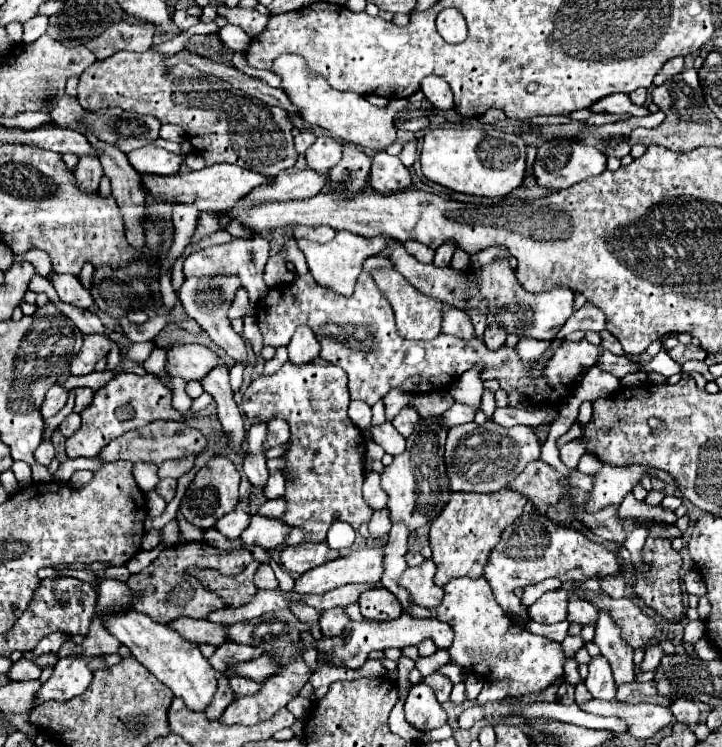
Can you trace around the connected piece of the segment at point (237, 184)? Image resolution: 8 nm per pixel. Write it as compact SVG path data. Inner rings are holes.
M230 163L204 167L200 171L190 171L184 175L170 175L170 177L144 175L142 177L142 183L148 189L150 197L162 197L166 201L176 201L176 203L194 203L194 205L198 205L200 211L214 211L214 213L232 209L252 189L266 185L270 181L274 181L274 177L266 177L262 173L254 173L250 169L242 169L242 167L230 165Z

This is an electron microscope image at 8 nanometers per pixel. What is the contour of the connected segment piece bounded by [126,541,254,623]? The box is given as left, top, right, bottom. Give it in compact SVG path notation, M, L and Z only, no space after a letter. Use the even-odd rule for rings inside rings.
M190 541L164 549L144 571L130 575L126 583L132 591L142 591L142 597L134 601L134 609L140 613L148 613L156 623L170 623L178 617L206 619L210 611L224 609L226 603L214 591L208 591L202 583L198 583L198 579L188 573L188 567L210 567L220 571L222 575L236 577L250 561L254 561L254 557L248 549L222 551L206 541Z

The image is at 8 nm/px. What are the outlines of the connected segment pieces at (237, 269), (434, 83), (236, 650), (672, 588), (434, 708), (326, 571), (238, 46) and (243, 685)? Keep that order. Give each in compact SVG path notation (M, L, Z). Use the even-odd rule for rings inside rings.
M252 235L248 239L234 239L224 245L214 245L200 249L186 257L184 261L184 275L186 277L200 277L200 275L234 275L242 281L242 287L248 291L248 297L252 303L262 301L268 293L268 285L264 283L264 265L270 255L270 241L262 235Z
M436 75L426 77L420 89L436 109L442 109L442 111L452 109L452 91L450 91L450 85L442 77L436 77Z
M226 641L226 643L222 643L220 647L216 647L214 655L208 657L208 661L210 661L210 665L212 665L218 673L224 673L224 671L228 671L232 665L236 665L236 663L250 661L256 653L258 653L256 647L248 647L248 645L238 645L238 643Z
M652 521L652 529L650 529L650 537L644 545L642 557L646 563L650 563L650 573L648 577L642 577L636 573L636 583L634 583L634 591L636 595L654 611L658 611L664 619L670 621L678 621L682 617L682 597L680 597L680 565L682 565L682 557L678 551L674 551L670 547L670 541L662 541L660 539L660 531L662 525Z
M424 681L416 683L410 689L404 709L406 709L408 723L420 731L430 731L448 723L448 717L440 707L440 703L436 701L432 687L428 687Z
M384 545L354 549L344 557L318 565L296 579L298 593L324 593L348 583L380 583L384 569Z
M230 23L218 31L218 37L230 51L234 52L245 52L251 42L251 38L240 27Z
M232 675L230 677L230 687L232 687L234 695L240 697L240 695L252 695L252 693L256 693L260 689L260 683L250 681L248 677L234 677Z

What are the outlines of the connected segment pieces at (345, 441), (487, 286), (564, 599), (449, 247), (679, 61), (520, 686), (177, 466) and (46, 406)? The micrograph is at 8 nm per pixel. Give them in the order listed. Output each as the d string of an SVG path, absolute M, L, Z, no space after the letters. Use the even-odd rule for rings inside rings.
M286 361L276 373L254 379L242 397L242 409L250 421L252 419L270 421L274 417L282 417L290 425L290 447L284 453L284 459L288 461L288 469L294 469L298 473L298 479L294 483L286 483L286 495L284 495L286 513L282 519L288 525L302 527L308 533L308 541L314 543L326 541L326 531L336 521L350 523L354 529L358 529L362 523L368 523L372 517L372 509L370 505L366 505L362 497L366 441L360 429L350 421L346 413L350 403L346 383L348 379L344 369L336 365L316 363L316 361L310 361L306 365L294 365L292 361Z
M494 259L484 267L478 269L470 269L468 271L476 283L478 283L478 295L474 295L470 301L466 301L464 311L472 311L472 309L480 309L482 303L486 303L486 323L490 325L490 321L498 321L498 325L502 325L506 329L508 335L518 335L522 337L534 337L538 341L552 341L556 337L556 333L560 331L560 327L566 323L566 319L572 315L572 301L574 301L574 293L570 289L566 289L564 285L554 287L550 291L542 291L542 293L526 293L526 289L522 289L522 285L518 285L516 273L510 267L508 259Z
M564 583L556 591L546 591L536 603L528 607L532 621L536 623L558 623L566 619L566 605L568 605L568 591L578 589L578 583Z
M446 243L446 245L440 245L436 249L436 257L434 257L434 265L438 267L450 267L450 259L452 259L452 253L454 253L456 245L454 243Z
M682 57L670 59L670 61L664 65L664 69L662 69L662 71L658 71L658 75L654 77L654 85L656 85L656 87L658 87L658 85L662 85L664 81L672 79L674 75L678 75L678 73L682 73L682 71L684 71L684 59L682 59Z
M460 577L446 583L444 599L436 607L436 617L450 623L454 629L454 641L448 649L450 661L468 673L480 677L492 675L492 681L508 681L510 695L544 691L548 685L562 677L562 645L542 635L534 635L516 621L512 621L512 617L504 613L502 607L496 603L484 577Z
M186 455L184 459L180 461L164 461L158 469L158 477L164 479L164 477L174 477L178 479L182 473L186 473L188 469L192 469L194 465L194 455Z
M52 385L50 391L46 393L46 399L44 399L42 407L40 407L42 417L44 417L44 419L50 419L52 415L56 415L56 413L64 407L66 399L68 399L68 391L62 389L60 385Z

